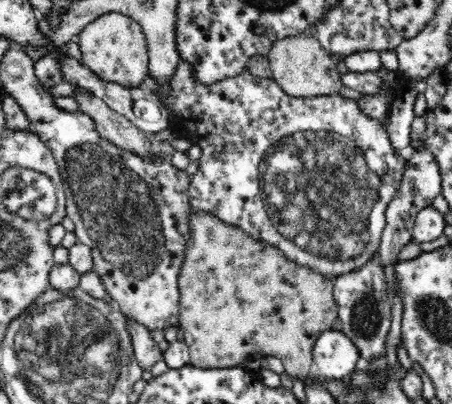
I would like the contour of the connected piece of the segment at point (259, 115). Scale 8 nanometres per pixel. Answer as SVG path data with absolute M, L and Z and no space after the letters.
M182 58L170 88L164 90L150 75L145 78L144 85L151 88L152 93L156 94L159 101L167 108L169 117L171 117L170 124L174 124L178 128L178 134L182 134L182 137L190 140L192 145L199 145L202 149L201 156L198 159L198 171L191 175L189 186L189 196L191 197L189 202L195 211L215 215L220 221L241 229L256 241L277 247L290 261L302 267L309 267L316 273L321 273L324 277L332 279L342 275L342 273L350 273L350 271L364 267L368 263L368 259L371 259L377 253L386 227L387 207L390 205L390 201L394 199L407 169L406 154L400 155L396 152L396 148L392 146L392 142L388 138L386 125L363 113L356 100L346 99L340 94L310 98L290 97L274 80L255 77L248 69L240 76L206 86L194 80L192 66Z

